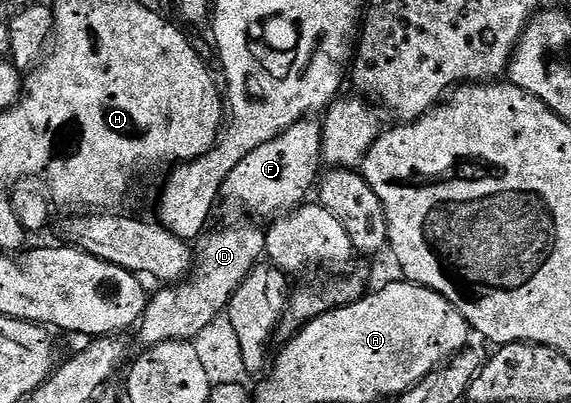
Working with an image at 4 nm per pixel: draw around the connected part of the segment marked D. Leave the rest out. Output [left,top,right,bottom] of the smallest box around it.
[137,224,266,346]

